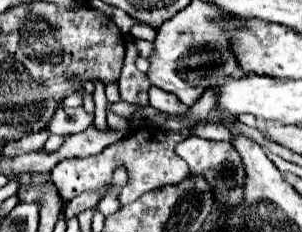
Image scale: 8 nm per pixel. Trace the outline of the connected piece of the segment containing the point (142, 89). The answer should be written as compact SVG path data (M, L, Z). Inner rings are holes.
M133 36L127 38L127 56L125 56L125 66L119 78L119 92L125 94L125 102L133 102L139 106L147 106L147 90L151 88L151 84L147 82L145 74L139 72L135 68L135 58L139 56L139 52L133 46Z

